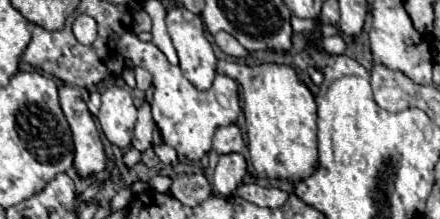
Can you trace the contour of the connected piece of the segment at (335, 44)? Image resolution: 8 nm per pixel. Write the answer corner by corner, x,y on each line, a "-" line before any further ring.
331,36
331,38
321,38
319,44
331,52
331,54
343,54
347,50
347,40
343,36

